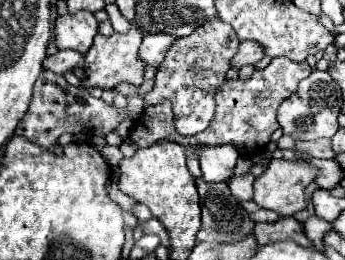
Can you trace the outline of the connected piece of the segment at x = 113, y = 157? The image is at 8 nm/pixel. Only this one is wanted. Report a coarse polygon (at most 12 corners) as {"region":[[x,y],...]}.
{"region":[[107,144],[101,154],[113,168],[123,158],[119,148]]}

